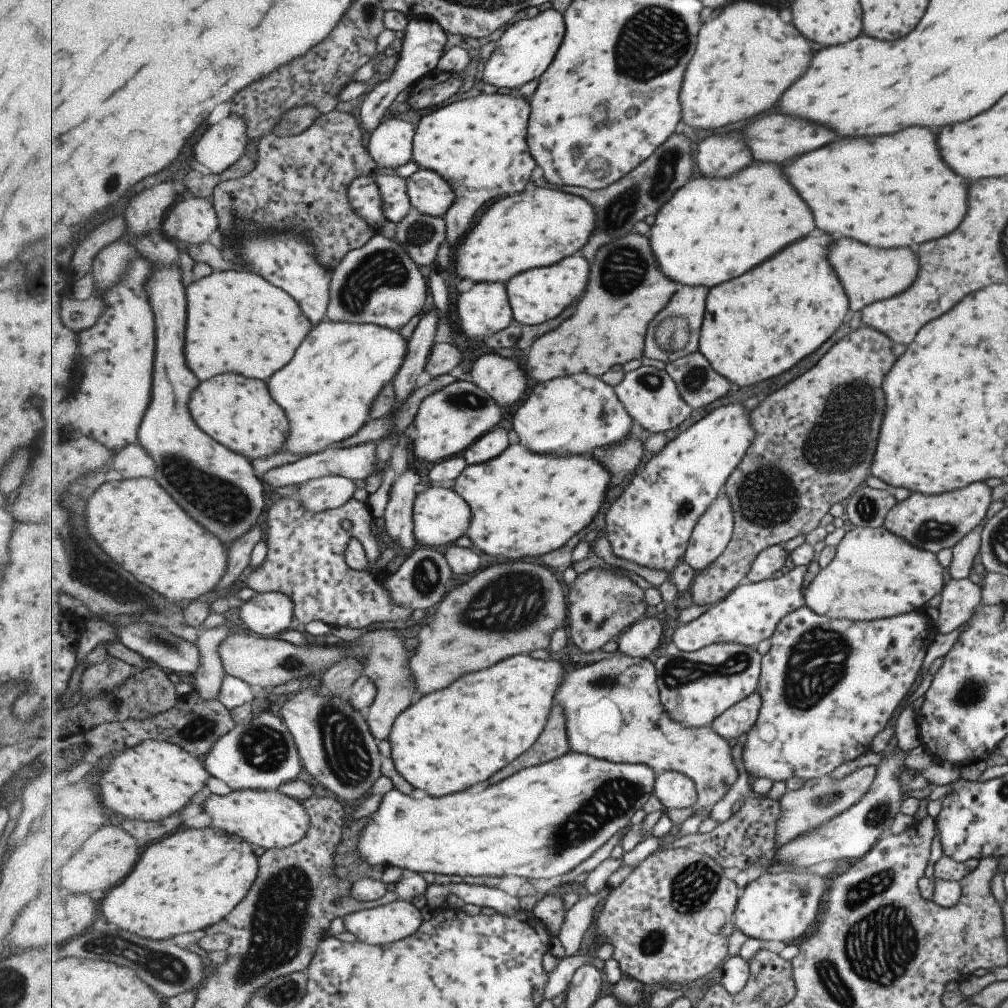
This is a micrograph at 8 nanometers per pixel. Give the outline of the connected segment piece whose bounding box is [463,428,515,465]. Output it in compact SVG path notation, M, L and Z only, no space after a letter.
M495 428L476 440L467 451L463 452L463 456L469 465L488 463L507 451L514 440L512 432Z

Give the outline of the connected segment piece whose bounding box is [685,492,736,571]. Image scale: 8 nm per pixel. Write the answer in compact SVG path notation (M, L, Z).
M722 492L697 522L686 552L686 563L697 571L704 571L719 559L732 540L735 522L732 501Z

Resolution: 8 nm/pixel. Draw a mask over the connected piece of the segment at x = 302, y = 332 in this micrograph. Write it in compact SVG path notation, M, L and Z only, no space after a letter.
M246 270L215 271L187 287L189 322L185 356L201 380L225 372L269 380L292 362L314 325L285 289Z

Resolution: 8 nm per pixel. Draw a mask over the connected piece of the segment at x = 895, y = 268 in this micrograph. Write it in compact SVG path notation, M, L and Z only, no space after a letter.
M837 240L833 242L833 248L827 252L827 262L837 274L839 282L849 298L849 310L854 312L867 307L868 304L891 298L901 294L909 288L917 274L917 260L909 248L893 248L893 250L881 250L881 248L869 248L853 240Z

